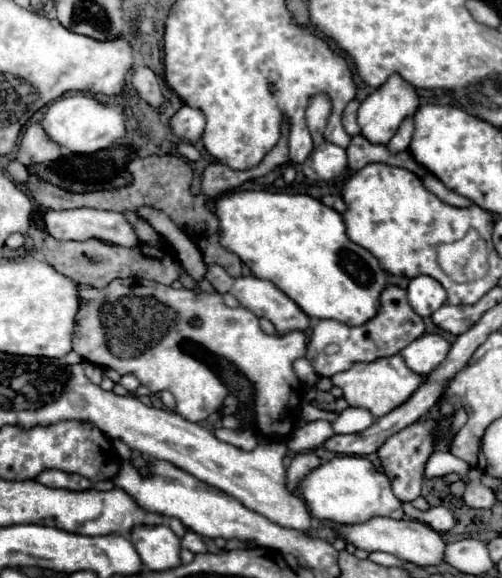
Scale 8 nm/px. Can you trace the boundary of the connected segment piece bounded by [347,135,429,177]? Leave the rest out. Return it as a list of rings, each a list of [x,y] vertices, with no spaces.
[[[355,135],[351,139],[351,145],[347,147],[347,157],[349,157],[349,167],[353,171],[363,169],[369,163],[385,163],[385,165],[395,165],[395,167],[405,167],[413,171],[419,177],[429,175],[427,169],[423,169],[409,151],[403,153],[391,153],[385,145],[373,145],[369,143],[363,135]]]

